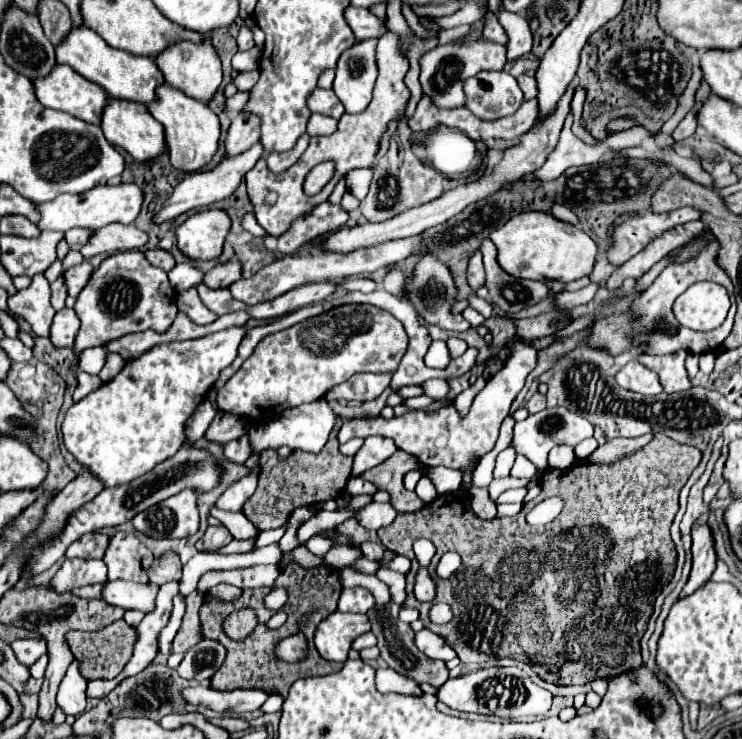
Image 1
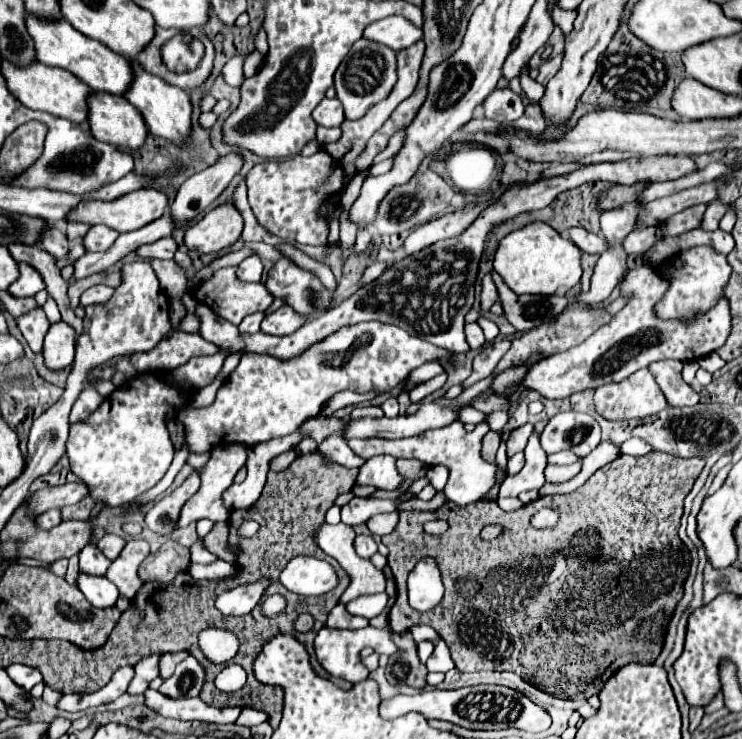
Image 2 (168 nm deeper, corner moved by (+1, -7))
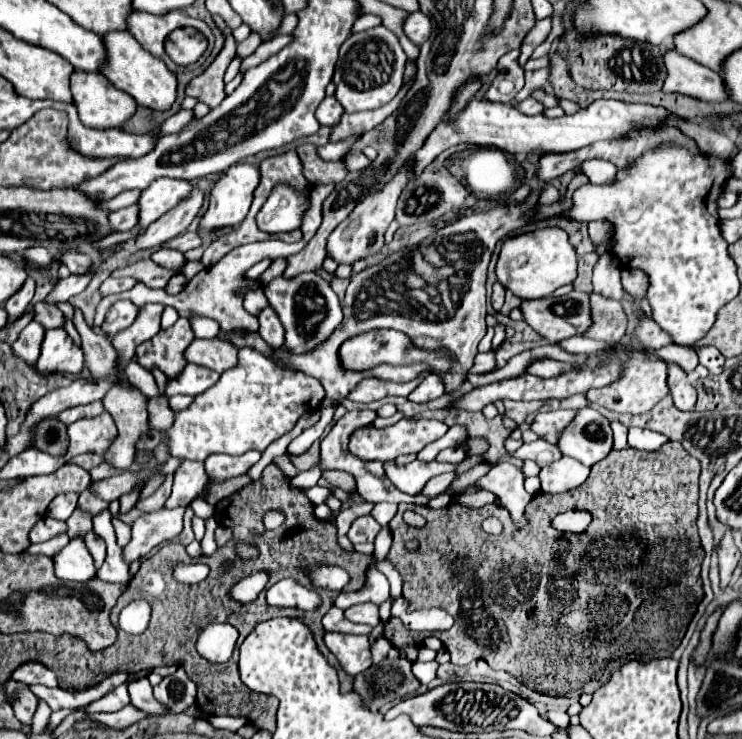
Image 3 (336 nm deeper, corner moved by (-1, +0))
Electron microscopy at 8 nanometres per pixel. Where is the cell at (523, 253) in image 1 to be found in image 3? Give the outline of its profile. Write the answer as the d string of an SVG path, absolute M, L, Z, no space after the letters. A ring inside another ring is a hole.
M543 227L531 233L507 237L503 241L497 261L497 279L503 287L511 289L519 299L547 297L561 285L573 283L575 277L577 277L577 255L567 239L567 233L561 227Z

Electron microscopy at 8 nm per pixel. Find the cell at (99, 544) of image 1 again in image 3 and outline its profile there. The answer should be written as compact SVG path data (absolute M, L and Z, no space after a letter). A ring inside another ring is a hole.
M113 519L113 527L115 527L115 533L117 533L119 547L125 547L131 541L131 527L127 523L123 523L121 519Z

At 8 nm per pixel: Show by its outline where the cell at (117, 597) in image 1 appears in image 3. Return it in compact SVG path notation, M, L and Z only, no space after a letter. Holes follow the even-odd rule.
M83 539L69 541L69 545L57 557L53 557L53 561L55 561L55 571L59 579L91 581L93 577L97 577L93 557L85 549Z

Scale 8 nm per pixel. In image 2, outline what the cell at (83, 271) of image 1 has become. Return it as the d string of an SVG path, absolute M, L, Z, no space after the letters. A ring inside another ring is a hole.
M99 284L99 286L93 286L89 290L83 292L81 296L81 306L91 306L91 304L105 304L111 296L113 296L115 288L109 288L105 284Z

